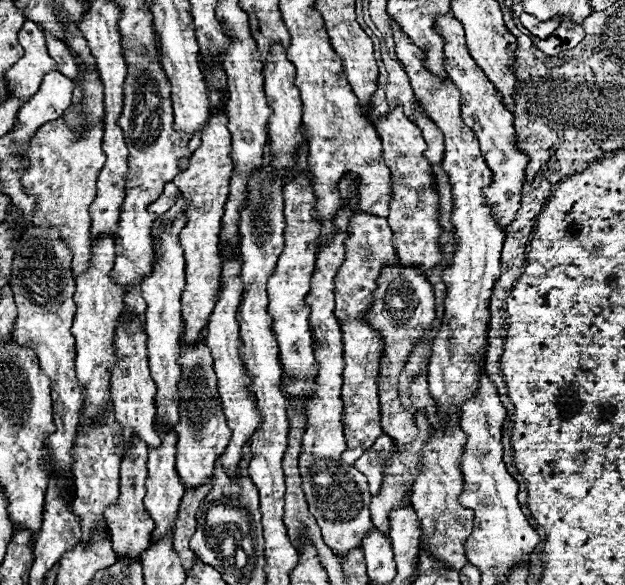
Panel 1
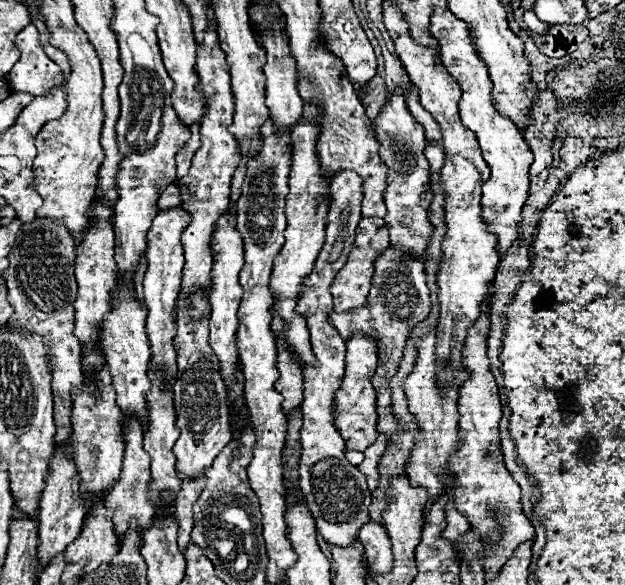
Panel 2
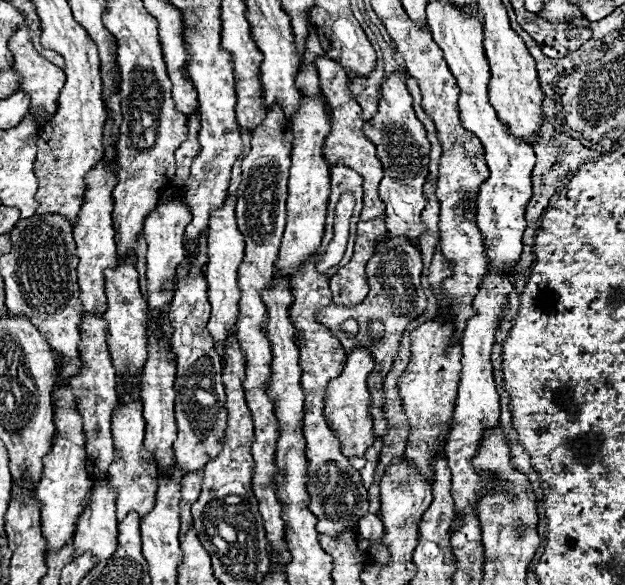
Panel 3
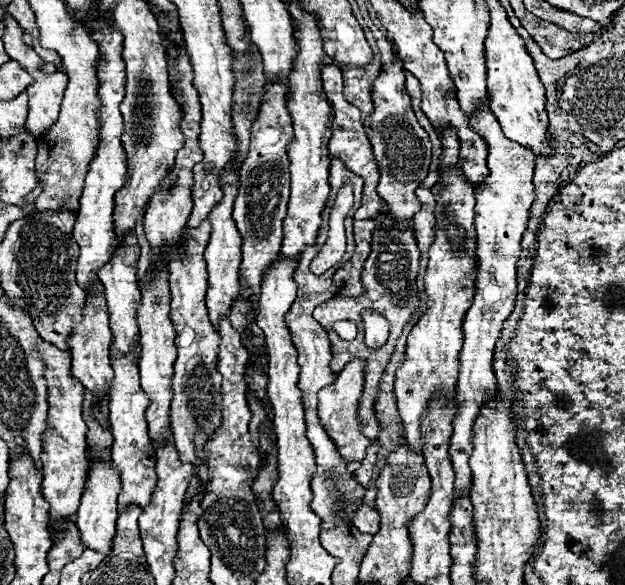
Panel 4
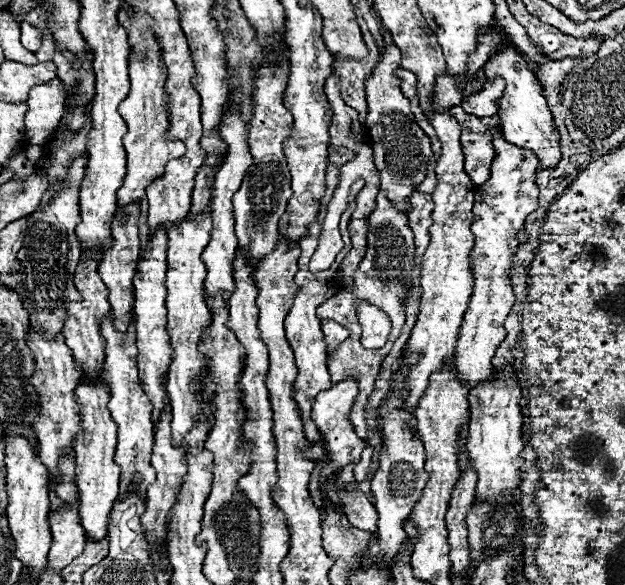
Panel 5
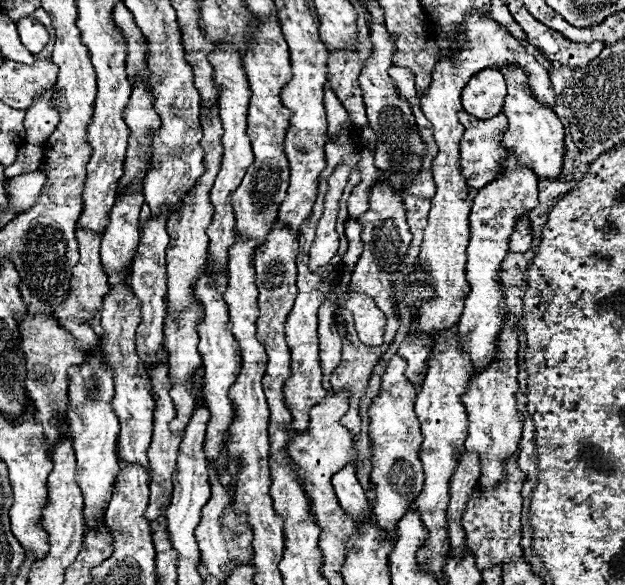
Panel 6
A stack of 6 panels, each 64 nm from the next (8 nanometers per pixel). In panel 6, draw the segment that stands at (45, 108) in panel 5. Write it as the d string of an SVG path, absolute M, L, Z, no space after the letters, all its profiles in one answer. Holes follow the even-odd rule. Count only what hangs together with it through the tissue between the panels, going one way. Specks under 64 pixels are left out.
M54 86L36 94L32 106L26 110L26 118L24 118L24 128L26 128L26 142L42 146L48 140L48 134L52 134L52 130L56 130L60 114L58 110L52 106L52 94L54 94Z

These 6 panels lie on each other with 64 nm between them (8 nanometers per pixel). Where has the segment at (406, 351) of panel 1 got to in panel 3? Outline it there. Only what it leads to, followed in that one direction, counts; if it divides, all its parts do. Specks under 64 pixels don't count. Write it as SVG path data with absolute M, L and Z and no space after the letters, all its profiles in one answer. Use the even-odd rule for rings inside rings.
M386 236L386 240L382 240L376 246L376 254L368 260L368 284L370 284L370 292L364 298L364 302L360 302L360 306L352 306L352 308L340 308L336 304L326 306L324 310L318 312L318 322L322 322L324 326L330 328L330 332L342 342L346 354L350 354L350 350L354 346L366 346L370 348L372 356L374 356L374 370L368 376L368 388L372 394L372 418L374 418L374 436L384 436L388 434L388 422L386 422L386 414L384 414L384 380L392 368L392 362L396 360L398 348L400 348L400 340L402 334L406 330L406 326L416 320L418 316L424 314L428 300L422 288L422 258L420 258L420 250L416 246L412 246L408 242L408 238L392 238ZM348 318L358 320L358 334L350 340L350 336L346 336L342 332L342 322L346 322ZM372 320L380 320L384 324L384 338L380 342L372 340L368 336L368 322Z

